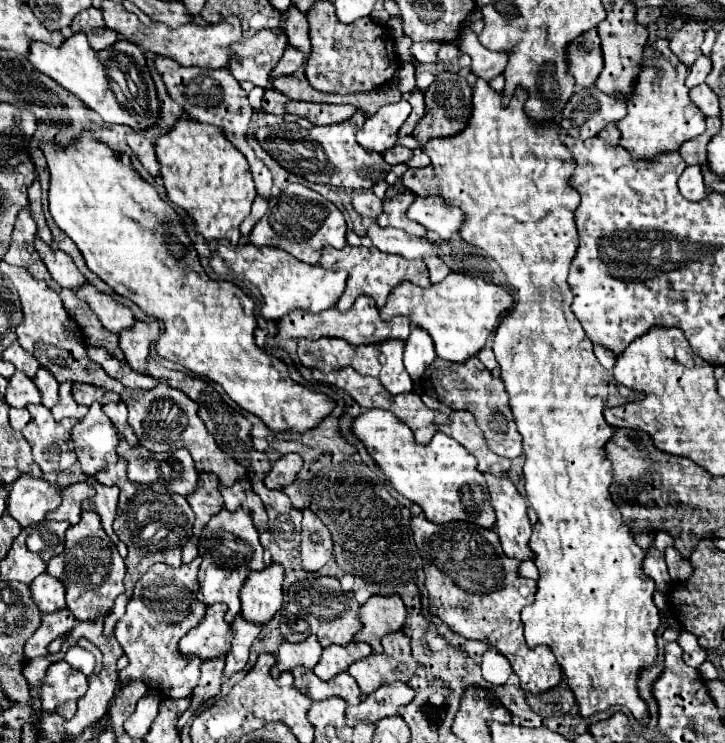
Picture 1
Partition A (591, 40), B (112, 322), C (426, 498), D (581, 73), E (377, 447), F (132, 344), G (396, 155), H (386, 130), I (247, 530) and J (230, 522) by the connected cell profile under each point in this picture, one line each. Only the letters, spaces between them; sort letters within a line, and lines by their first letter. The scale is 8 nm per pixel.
A D
B
C E
F
G
H
I J

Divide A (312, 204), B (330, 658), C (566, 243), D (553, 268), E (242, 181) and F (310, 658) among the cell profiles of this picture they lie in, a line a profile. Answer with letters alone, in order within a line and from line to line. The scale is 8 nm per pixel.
A
B
C D
E
F

